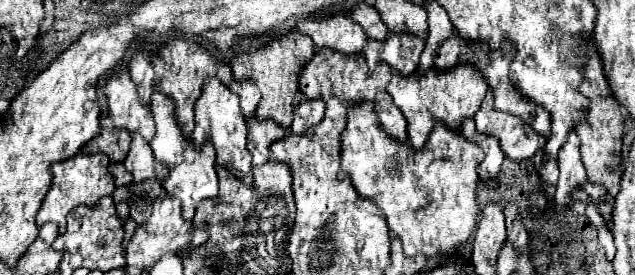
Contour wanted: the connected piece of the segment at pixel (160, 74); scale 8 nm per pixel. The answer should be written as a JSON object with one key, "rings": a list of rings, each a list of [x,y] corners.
{"rings":[[[175,40],[171,46],[163,46],[157,51],[138,50],[137,54],[133,54],[133,58],[131,58],[129,72],[131,72],[131,80],[135,82],[135,86],[139,84],[138,94],[143,105],[146,105],[147,108],[151,104],[153,88],[161,94],[167,94],[175,102],[175,120],[179,122],[179,126],[195,126],[195,110],[193,108],[195,108],[195,102],[201,96],[203,82],[209,76],[220,77],[219,80],[223,84],[227,84],[231,90],[235,90],[239,94],[241,112],[243,112],[245,120],[253,118],[253,112],[261,98],[259,89],[252,82],[235,82],[233,80],[229,64],[221,60],[215,60],[199,44],[191,44],[191,42],[185,42],[185,40]]]}

